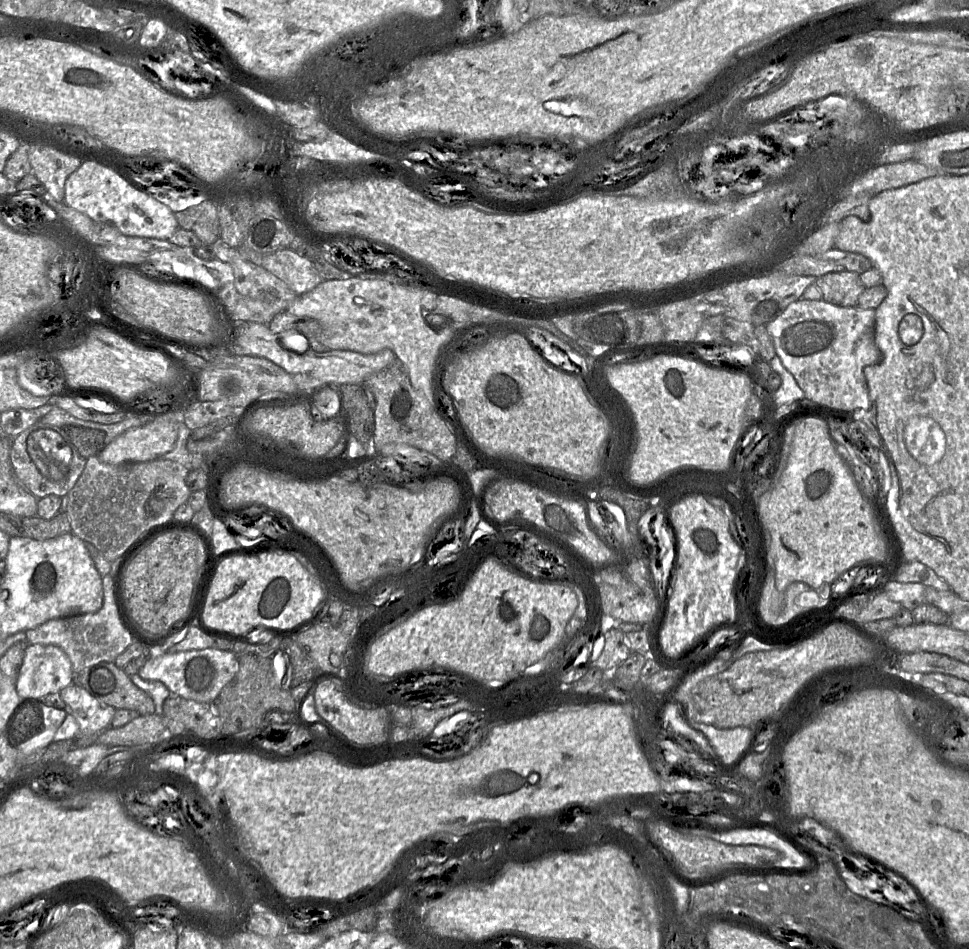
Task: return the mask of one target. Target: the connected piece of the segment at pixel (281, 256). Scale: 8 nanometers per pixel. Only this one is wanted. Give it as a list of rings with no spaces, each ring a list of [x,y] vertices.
[[[289,248],[263,255],[262,267],[285,282],[296,295],[313,290],[323,281],[308,258]]]

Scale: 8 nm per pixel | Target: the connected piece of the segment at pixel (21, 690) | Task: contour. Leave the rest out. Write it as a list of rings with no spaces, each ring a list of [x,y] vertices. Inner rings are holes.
[[[30,644],[16,680],[16,691],[21,698],[40,700],[71,685],[73,675],[71,661],[61,648]]]

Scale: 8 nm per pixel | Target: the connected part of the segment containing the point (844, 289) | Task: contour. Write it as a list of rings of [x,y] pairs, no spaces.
[[[833,272],[817,278],[815,284],[822,293],[822,300],[841,307],[856,307],[859,296],[866,289],[855,272]]]

